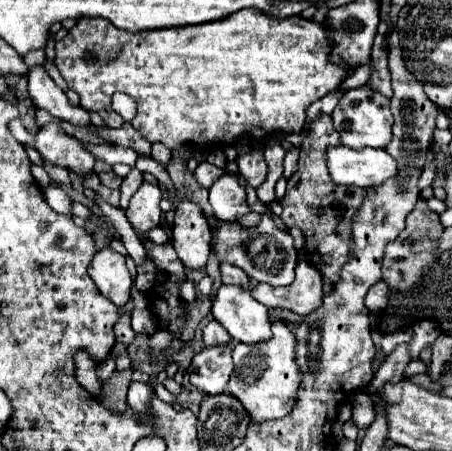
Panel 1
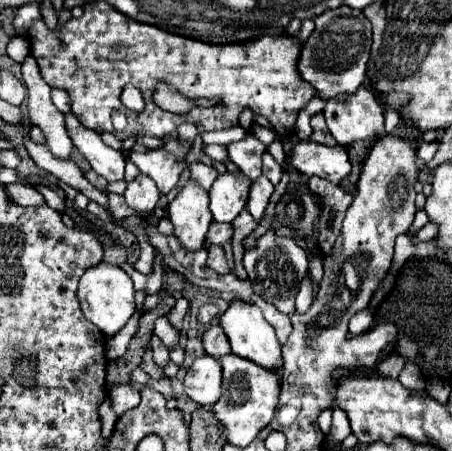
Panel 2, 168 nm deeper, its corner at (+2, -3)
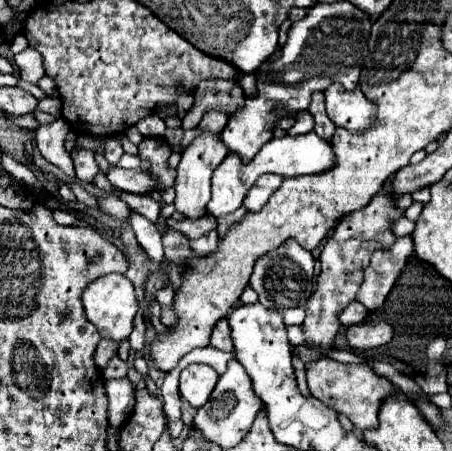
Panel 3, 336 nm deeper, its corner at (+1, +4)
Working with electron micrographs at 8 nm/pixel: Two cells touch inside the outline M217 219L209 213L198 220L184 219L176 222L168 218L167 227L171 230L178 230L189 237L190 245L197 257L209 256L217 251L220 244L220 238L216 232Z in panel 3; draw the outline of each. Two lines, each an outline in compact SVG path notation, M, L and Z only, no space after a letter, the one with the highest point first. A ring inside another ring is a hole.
M209 213L198 220L184 219L176 222L168 218L167 227L171 230L178 230L189 237L190 240L197 240L201 239L202 236L208 235L208 232L216 230L218 225L217 219L217 217L209 215Z
M216 230L208 232L208 235L202 236L201 239L190 240L190 245L192 245L192 249L196 252L197 257L213 255L217 251L219 244L220 238Z

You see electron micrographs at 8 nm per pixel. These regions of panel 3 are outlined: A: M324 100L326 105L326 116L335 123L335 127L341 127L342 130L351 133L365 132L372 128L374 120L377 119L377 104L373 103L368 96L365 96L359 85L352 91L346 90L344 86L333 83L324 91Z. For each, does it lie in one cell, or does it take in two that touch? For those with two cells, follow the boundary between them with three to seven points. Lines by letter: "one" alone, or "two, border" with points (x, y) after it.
A: one

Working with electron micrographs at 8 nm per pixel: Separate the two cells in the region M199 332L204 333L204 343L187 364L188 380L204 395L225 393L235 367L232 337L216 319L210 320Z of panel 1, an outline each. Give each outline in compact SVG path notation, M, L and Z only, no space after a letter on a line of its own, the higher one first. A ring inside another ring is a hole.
M216 319L210 320L199 332L204 333L204 343L201 344L205 347L232 343L232 337Z
M232 343L202 346L188 362L188 380L204 395L225 393L230 375L234 371Z

